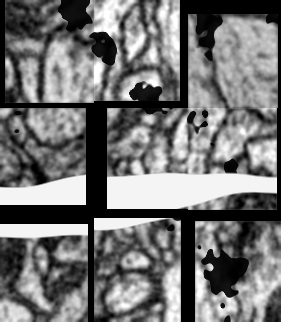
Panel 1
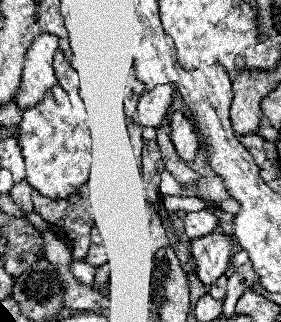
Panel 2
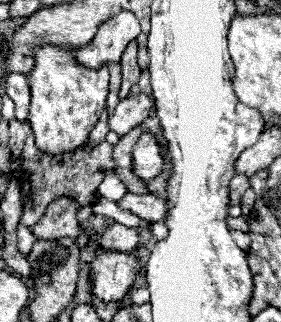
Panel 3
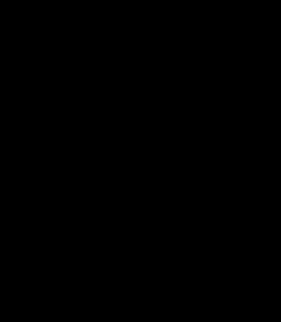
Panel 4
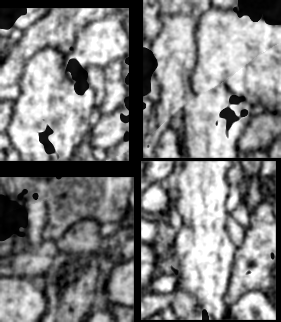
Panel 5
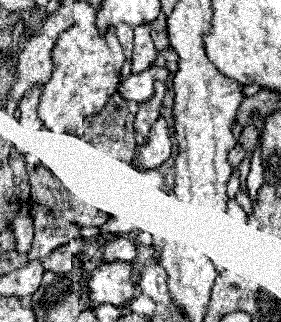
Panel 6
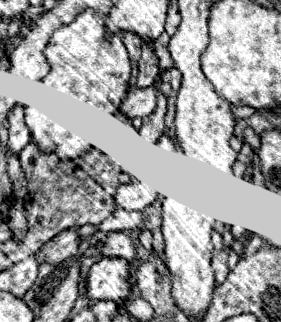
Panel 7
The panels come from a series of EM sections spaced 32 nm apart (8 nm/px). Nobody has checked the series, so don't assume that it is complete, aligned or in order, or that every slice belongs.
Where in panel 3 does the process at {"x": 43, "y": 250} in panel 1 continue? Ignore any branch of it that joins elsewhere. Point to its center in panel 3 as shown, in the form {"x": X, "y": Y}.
{"x": 26, "y": 239}

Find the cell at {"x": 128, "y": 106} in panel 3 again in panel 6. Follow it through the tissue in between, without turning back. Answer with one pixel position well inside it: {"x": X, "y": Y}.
{"x": 138, "y": 88}

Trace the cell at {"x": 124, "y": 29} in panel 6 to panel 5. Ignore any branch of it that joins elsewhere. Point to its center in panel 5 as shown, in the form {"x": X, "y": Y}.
{"x": 97, "y": 76}

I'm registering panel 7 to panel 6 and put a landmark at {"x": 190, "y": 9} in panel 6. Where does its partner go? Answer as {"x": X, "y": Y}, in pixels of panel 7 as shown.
{"x": 190, "y": 31}

